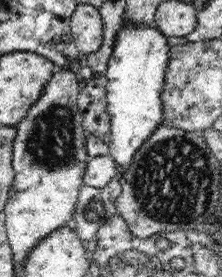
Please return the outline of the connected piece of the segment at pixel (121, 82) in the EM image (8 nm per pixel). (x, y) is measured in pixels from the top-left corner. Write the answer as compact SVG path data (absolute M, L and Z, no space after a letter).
M122 20L119 28L105 75L108 79L106 100L110 115L110 132L106 139L110 146L110 155L116 165L127 169L131 166L135 153L153 131L161 125L166 125L161 96L163 96L167 66L171 60L169 54L171 47L168 43L169 38L161 33L155 24L149 26Z

